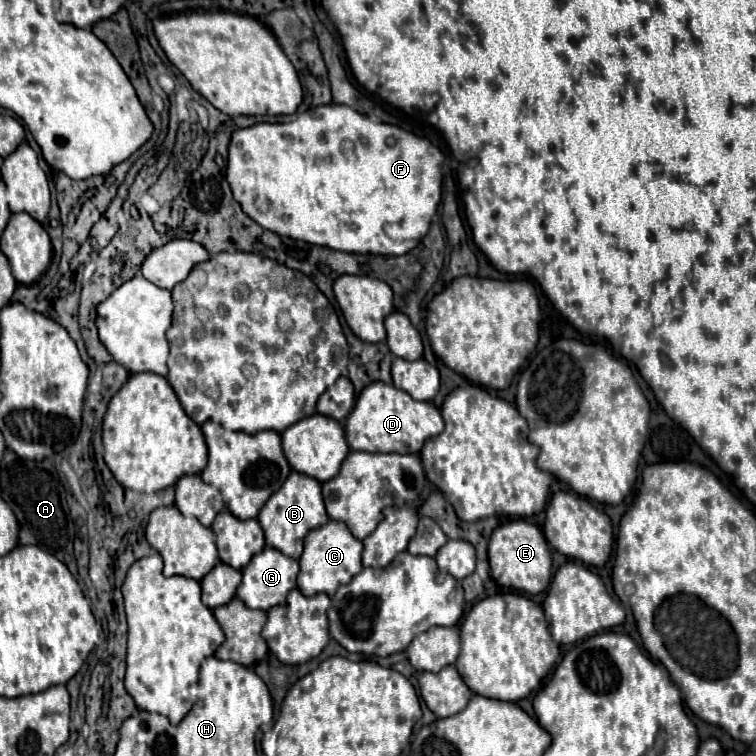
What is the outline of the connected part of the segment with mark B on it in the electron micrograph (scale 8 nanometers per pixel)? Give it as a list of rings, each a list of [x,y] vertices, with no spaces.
[[[292,471],[288,475],[288,479],[284,481],[284,485],[276,493],[272,493],[270,499],[266,501],[266,505],[260,509],[258,521],[264,529],[268,547],[274,547],[274,549],[286,553],[288,557],[298,559],[302,555],[302,545],[304,545],[306,533],[328,521],[328,513],[326,513],[324,501],[322,501],[320,483],[304,473]]]

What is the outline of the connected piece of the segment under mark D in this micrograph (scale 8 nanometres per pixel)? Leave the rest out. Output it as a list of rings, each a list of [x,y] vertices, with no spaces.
[[[366,385],[344,423],[346,441],[350,449],[370,453],[420,453],[424,441],[428,437],[438,435],[442,429],[444,421],[434,403],[414,401],[408,393],[402,393],[402,389],[394,385]]]

